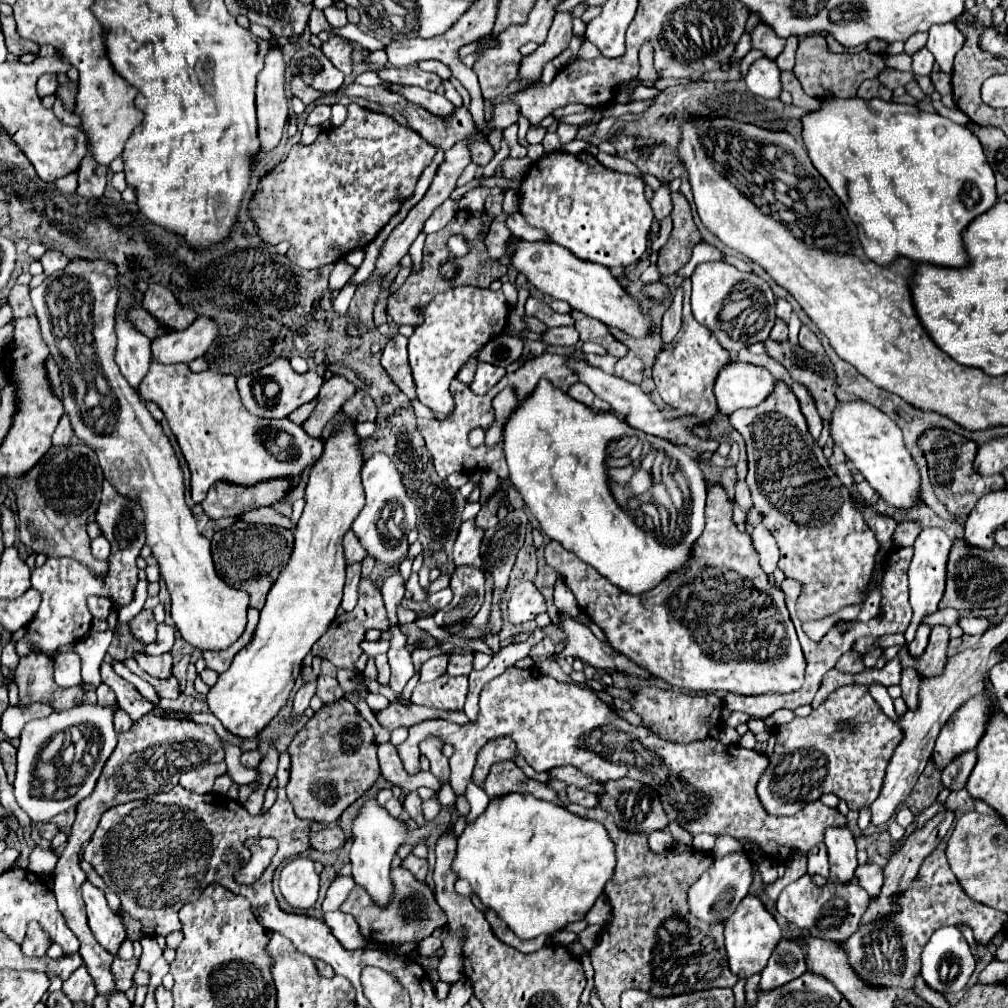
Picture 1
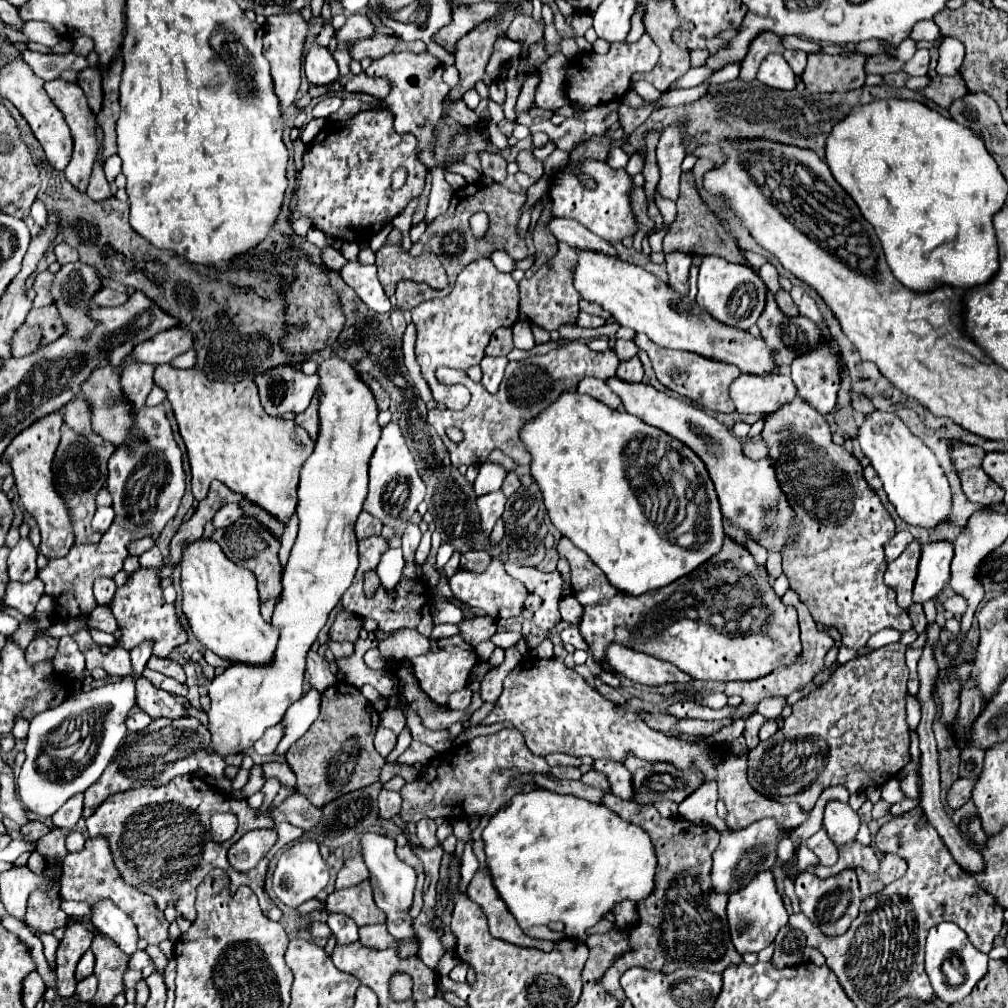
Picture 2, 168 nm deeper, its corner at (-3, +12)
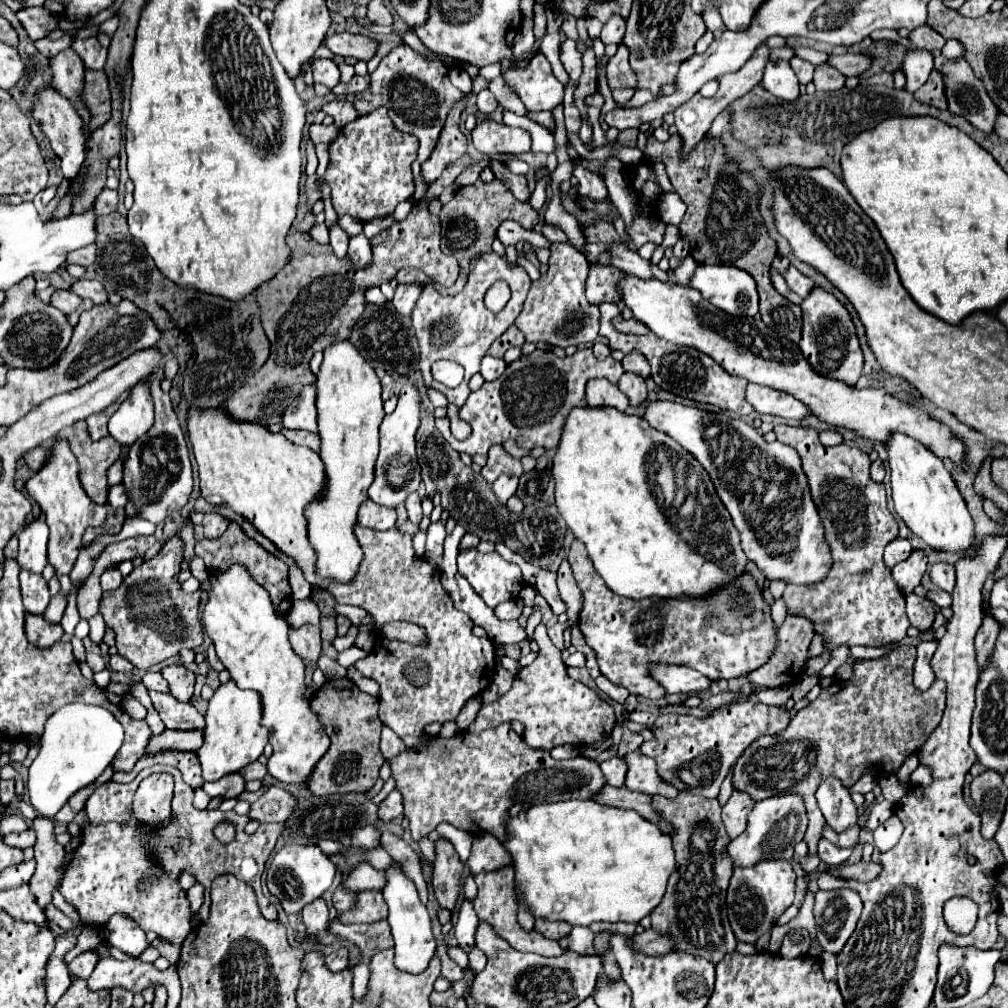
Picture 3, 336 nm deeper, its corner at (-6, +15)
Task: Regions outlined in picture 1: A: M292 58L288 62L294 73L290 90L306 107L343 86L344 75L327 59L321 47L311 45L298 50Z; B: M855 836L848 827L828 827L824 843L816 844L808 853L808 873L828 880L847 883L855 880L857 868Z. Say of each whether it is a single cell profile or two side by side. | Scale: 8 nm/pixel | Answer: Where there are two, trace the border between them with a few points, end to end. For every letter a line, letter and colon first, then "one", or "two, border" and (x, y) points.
A: two, border (294, 76), (297, 75), (308, 86), (324, 93)
B: two, border (824, 842), (827, 861), (830, 879)

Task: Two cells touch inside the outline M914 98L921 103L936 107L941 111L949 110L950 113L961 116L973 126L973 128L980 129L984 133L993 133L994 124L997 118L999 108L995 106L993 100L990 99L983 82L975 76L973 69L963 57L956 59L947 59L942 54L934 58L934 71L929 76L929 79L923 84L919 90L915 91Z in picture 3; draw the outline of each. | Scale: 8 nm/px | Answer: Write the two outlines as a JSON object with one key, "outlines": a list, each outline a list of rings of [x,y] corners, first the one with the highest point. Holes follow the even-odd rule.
{"outlines":[[[[941,54],[934,58],[934,70],[939,71],[944,77],[944,91],[949,112],[965,118],[973,128],[980,129],[981,132],[993,133],[999,108],[990,99],[983,82],[975,76],[969,63],[963,57],[947,59]]],[[[937,70],[932,71],[925,84],[915,91],[914,98],[941,111],[948,110],[944,91],[944,77],[941,76],[941,73]]]]}

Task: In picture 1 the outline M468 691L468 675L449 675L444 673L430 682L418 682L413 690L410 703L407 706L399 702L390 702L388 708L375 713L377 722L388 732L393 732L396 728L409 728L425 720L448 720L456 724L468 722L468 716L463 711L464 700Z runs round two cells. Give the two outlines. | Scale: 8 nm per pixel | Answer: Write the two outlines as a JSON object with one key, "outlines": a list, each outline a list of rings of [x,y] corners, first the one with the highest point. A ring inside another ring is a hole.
{"outlines":[[[[444,673],[430,682],[418,682],[410,703],[441,710],[463,710],[468,691],[468,675]]],[[[396,701],[390,702],[388,708],[376,712],[375,718],[388,732],[393,732],[401,726],[408,729],[425,720],[448,720],[462,725],[468,722],[468,716],[463,710],[441,710],[413,703],[404,706]]]]}

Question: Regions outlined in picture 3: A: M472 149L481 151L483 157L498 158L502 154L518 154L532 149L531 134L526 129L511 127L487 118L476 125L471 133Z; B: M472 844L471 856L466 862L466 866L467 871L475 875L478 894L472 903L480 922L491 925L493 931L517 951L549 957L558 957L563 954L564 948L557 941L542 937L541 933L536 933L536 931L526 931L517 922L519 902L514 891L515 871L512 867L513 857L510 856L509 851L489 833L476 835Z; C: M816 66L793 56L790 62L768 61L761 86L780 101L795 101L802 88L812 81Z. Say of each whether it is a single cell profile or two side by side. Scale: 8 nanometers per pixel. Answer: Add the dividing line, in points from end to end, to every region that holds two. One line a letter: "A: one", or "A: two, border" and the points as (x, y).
A: one
B: two, border (511, 866), (506, 865), (478, 872), (475, 875)
C: two, border (790, 62), (792, 71), (802, 87)

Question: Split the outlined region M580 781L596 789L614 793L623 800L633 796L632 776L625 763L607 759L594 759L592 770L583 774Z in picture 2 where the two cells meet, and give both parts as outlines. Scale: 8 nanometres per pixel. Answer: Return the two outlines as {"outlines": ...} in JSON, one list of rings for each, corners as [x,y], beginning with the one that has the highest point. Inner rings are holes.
{"outlines":[[[[594,759],[592,770],[605,774],[610,783],[610,792],[623,800],[631,801],[633,796],[632,776],[625,767],[625,763]]],[[[589,770],[589,772],[583,774],[580,781],[596,789],[602,789],[605,791],[610,790],[610,783],[608,779],[606,779],[605,774],[595,772],[595,770]]]]}

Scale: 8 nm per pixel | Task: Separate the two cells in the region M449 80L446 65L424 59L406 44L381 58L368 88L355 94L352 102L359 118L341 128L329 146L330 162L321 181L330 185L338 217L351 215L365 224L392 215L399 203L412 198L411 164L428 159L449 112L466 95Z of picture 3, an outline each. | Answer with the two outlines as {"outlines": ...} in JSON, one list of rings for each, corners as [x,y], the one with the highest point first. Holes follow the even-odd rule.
{"outlines":[[[[404,44],[381,58],[371,75],[368,88],[355,94],[352,104],[359,116],[369,115],[378,107],[386,107],[397,130],[417,137],[418,160],[424,163],[436,147],[449,112],[466,95],[449,80],[449,68],[446,65],[436,59],[424,59],[421,54]]],[[[378,107],[341,128],[329,146],[330,162],[321,179],[330,185],[337,216],[351,215],[365,224],[392,215],[395,207],[414,193],[411,164],[418,160],[418,148],[417,137],[397,130],[386,107]]]]}

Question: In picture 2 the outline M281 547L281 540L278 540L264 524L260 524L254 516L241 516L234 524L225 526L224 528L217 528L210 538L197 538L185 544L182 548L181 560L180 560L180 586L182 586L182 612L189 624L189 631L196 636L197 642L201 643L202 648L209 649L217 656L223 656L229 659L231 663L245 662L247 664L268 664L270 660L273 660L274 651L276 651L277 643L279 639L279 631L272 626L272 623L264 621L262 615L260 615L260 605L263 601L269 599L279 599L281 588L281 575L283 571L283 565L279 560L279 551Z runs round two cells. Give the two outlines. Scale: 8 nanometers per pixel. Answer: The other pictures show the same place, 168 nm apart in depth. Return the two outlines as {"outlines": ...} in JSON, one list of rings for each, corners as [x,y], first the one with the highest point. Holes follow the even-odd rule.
{"outlines":[[[[241,516],[234,524],[217,528],[211,537],[222,548],[228,560],[247,568],[257,578],[257,589],[260,601],[279,599],[281,588],[281,575],[283,565],[279,560],[281,540],[278,540],[264,524],[260,524],[254,516]]],[[[197,538],[185,544],[180,560],[180,586],[182,586],[182,612],[189,624],[189,631],[196,636],[202,648],[217,656],[229,659],[231,663],[268,664],[273,660],[279,639],[279,631],[260,615],[261,602],[257,589],[257,578],[247,568],[242,568],[226,558],[222,548],[210,538]]]]}

